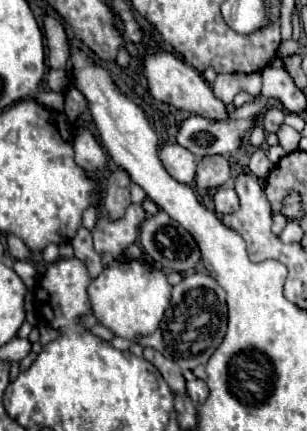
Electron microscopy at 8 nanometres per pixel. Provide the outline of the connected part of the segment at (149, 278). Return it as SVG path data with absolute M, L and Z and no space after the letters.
M137 260L113 262L113 266L105 268L87 288L91 312L99 324L109 328L113 336L127 340L139 340L159 328L161 316L169 304L169 292L171 286L167 284L167 276L155 268L139 264Z

